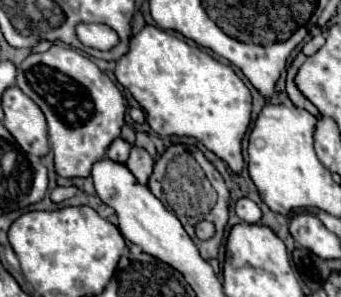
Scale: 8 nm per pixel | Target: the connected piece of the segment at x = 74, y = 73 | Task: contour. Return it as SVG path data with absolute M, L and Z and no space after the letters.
M52 45L44 53L30 53L20 65L16 75L16 85L42 109L48 119L50 147L54 151L54 165L58 177L86 177L90 175L92 165L106 155L108 145L120 135L124 125L124 97L112 79L102 73L88 57L68 45Z

